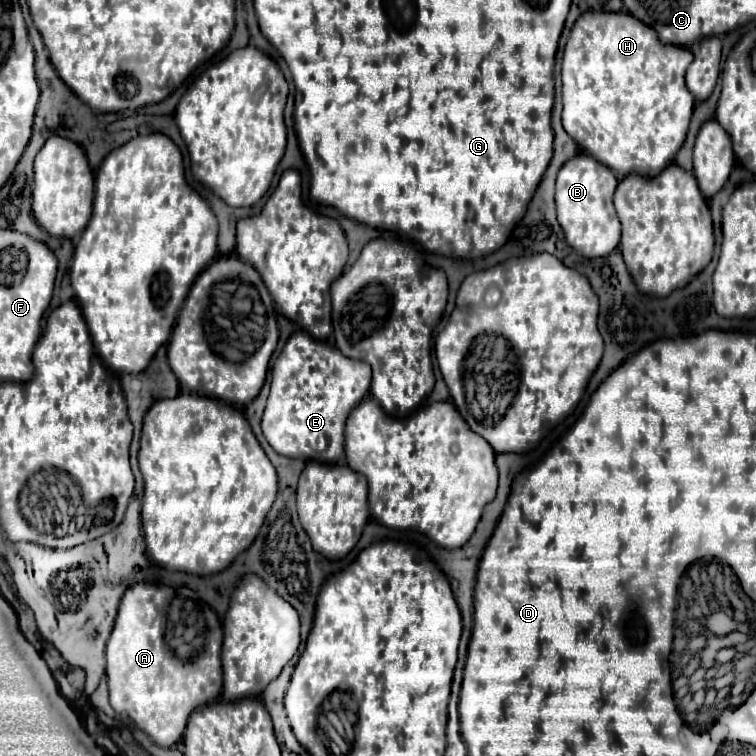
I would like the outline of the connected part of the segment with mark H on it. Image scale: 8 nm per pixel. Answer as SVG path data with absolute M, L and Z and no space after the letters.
M626 11L582 13L572 27L562 59L562 125L566 127L566 133L584 153L614 169L618 175L658 175L658 171L674 161L674 155L688 133L694 97L686 87L684 75L692 61L694 55L686 47L660 43L650 25Z

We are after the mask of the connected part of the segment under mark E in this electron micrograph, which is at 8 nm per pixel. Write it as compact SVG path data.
M306 331L290 335L272 367L270 397L262 417L266 441L286 457L302 457L320 463L336 463L344 455L346 415L370 389L370 365L350 359L336 345L314 339Z

